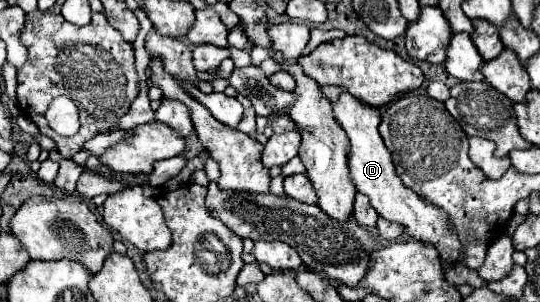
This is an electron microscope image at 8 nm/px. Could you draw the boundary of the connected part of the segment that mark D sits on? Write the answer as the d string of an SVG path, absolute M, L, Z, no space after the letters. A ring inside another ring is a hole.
M343 89L339 101L333 105L333 115L335 115L337 123L345 129L345 133L351 141L351 149L349 149L351 173L349 175L351 175L355 189L369 197L371 205L375 207L375 211L381 217L405 227L409 237L413 237L425 245L433 245L439 251L441 263L445 263L449 267L457 265L459 259L463 257L463 247L459 245L459 239L455 237L455 229L451 229L451 223L447 223L447 215L439 207L435 207L433 203L425 201L421 195L417 195L415 191L405 187L403 181L399 179L399 175L395 173L391 153L385 147L385 143L379 135L379 129L377 129L381 123L379 109L361 105L355 97L351 97L351 93L347 93L347 89Z

